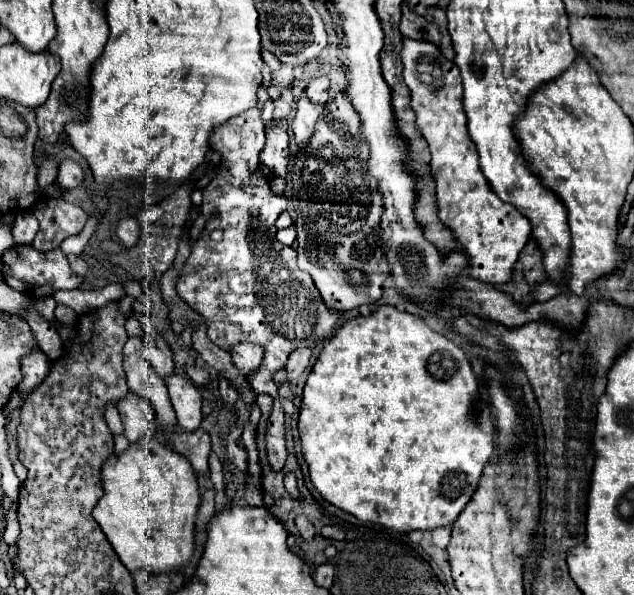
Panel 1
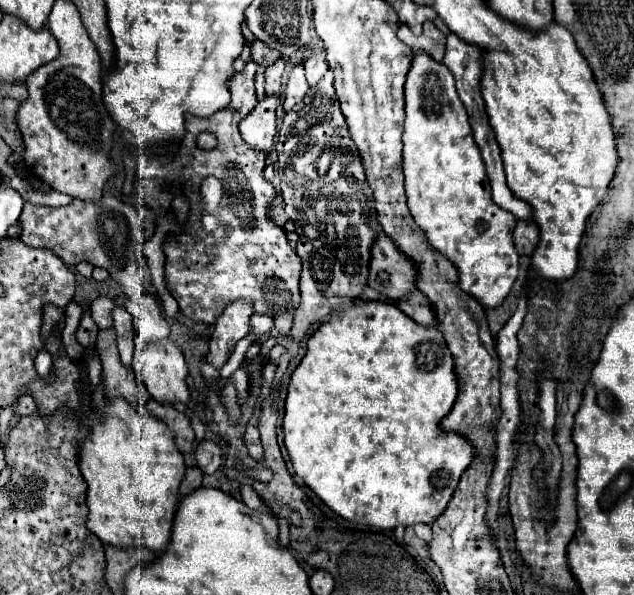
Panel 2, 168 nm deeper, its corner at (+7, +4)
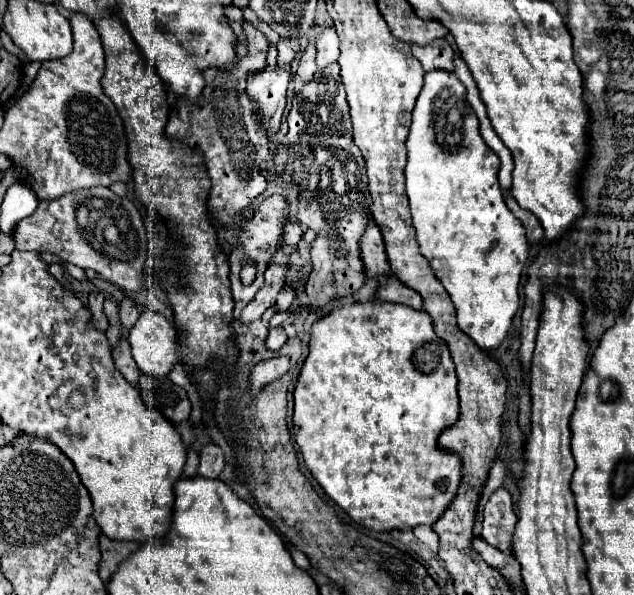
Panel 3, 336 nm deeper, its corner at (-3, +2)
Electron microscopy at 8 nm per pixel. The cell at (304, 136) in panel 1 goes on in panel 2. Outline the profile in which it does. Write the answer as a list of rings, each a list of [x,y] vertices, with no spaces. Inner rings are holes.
[[[299,63],[289,73],[289,79],[287,79],[287,85],[285,85],[283,107],[291,109],[295,103],[299,103],[303,99],[303,95],[307,93],[307,89],[309,89],[309,85],[307,85],[307,79],[305,79],[305,69],[303,69],[303,63]]]

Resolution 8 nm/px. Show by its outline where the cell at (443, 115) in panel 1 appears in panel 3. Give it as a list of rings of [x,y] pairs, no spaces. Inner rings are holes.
[[[443,69],[425,73],[425,85],[417,97],[407,137],[405,179],[413,227],[417,231],[421,253],[427,257],[455,303],[459,327],[485,351],[499,347],[513,323],[513,315],[519,309],[521,271],[529,257],[525,227],[507,209],[499,189],[497,171],[499,157],[495,157],[479,135],[479,121],[465,101],[465,85],[455,77],[455,73],[443,73]]]

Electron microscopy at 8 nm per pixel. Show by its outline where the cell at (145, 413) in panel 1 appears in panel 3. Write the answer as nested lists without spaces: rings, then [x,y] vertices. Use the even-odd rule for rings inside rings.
[[[121,339],[117,343],[117,347],[113,349],[113,361],[115,361],[115,367],[117,371],[121,371],[121,375],[133,385],[137,387],[139,385],[139,367],[135,365],[135,359],[131,357],[131,347],[129,347],[129,341],[127,339]]]

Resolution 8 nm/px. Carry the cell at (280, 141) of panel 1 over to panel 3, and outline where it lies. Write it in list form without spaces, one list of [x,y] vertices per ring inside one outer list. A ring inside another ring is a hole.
[[[265,67],[247,83],[247,97],[253,103],[253,113],[269,139],[279,133],[283,109],[285,109],[285,93],[289,85],[289,69],[285,67]]]

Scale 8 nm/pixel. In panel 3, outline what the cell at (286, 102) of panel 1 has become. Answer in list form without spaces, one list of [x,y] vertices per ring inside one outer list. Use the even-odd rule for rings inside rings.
[[[281,39],[277,43],[277,49],[279,49],[279,63],[281,65],[293,65],[297,53],[299,53],[299,41],[295,39]]]

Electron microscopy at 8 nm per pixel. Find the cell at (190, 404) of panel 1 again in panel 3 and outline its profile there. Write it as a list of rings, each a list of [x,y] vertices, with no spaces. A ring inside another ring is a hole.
[[[147,309],[129,333],[133,359],[147,375],[167,377],[179,363],[179,341],[173,325],[157,311]]]

